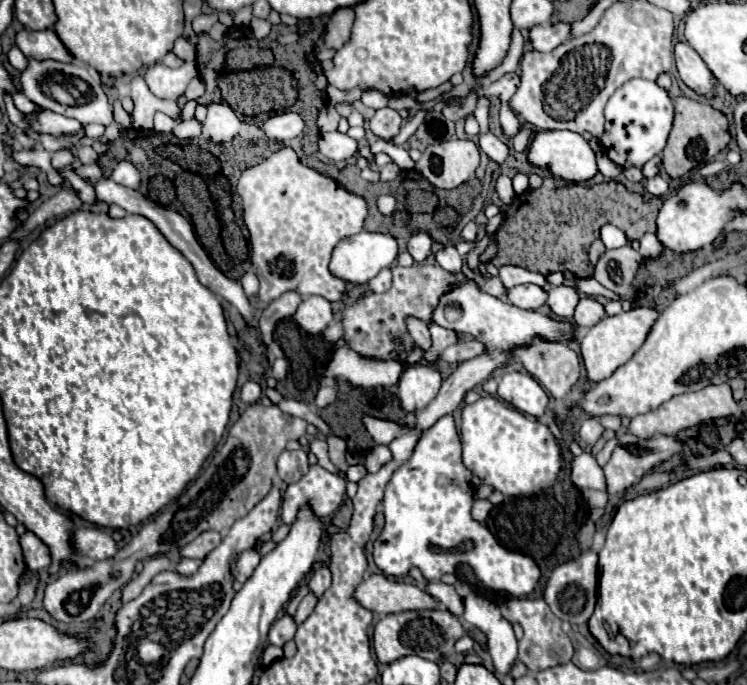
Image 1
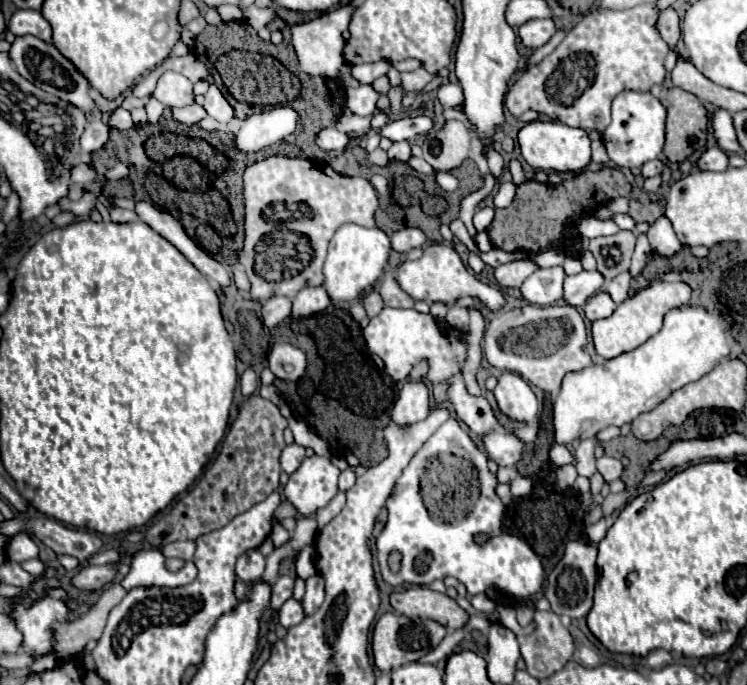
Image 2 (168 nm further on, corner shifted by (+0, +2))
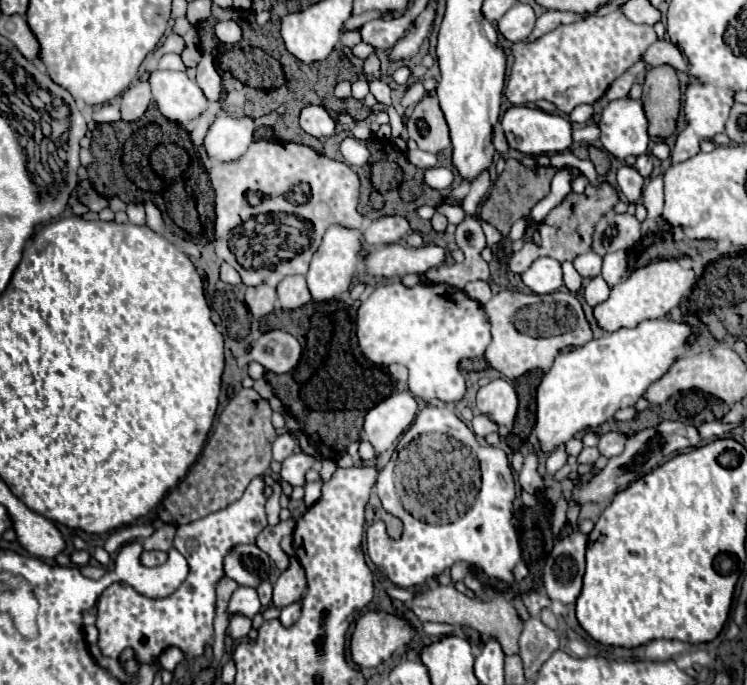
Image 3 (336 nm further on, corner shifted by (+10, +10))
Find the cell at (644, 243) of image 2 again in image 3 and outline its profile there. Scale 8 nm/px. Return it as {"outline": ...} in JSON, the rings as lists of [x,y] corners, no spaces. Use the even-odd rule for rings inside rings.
{"outline":[[[620,167],[618,169],[618,187],[620,191],[626,195],[629,202],[627,213],[635,214],[636,201],[642,195],[642,187],[644,187],[644,177],[634,169],[634,167]]]}

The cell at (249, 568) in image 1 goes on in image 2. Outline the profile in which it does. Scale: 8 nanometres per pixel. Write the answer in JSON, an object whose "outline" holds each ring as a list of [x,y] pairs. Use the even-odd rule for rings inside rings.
{"outline":[[[252,549],[246,553],[246,565],[238,567],[238,577],[242,581],[256,581],[264,573],[264,555],[258,549]]]}

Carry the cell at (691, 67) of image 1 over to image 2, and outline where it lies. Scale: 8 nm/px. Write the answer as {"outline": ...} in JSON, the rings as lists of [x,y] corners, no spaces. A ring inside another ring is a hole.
{"outline":[[[672,7],[660,11],[658,21],[656,21],[656,29],[658,29],[660,37],[668,45],[674,47],[678,43],[678,39],[680,39],[680,27],[678,27],[678,15],[676,15],[676,11]]]}

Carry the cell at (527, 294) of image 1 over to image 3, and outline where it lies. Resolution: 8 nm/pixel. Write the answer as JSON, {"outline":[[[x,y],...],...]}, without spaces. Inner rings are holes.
{"outline":[[[538,257],[538,261],[534,261],[530,269],[526,269],[520,277],[522,277],[522,283],[532,293],[538,293],[538,295],[554,293],[564,285],[560,263],[554,261],[552,257]]]}

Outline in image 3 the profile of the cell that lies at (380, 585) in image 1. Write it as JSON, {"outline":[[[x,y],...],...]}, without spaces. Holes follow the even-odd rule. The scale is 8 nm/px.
{"outline":[[[454,585],[448,587],[424,587],[420,589],[412,603],[410,603],[412,613],[420,619],[420,623],[428,623],[428,621],[436,621],[436,623],[450,623],[450,625],[466,625],[472,627],[476,631],[480,631],[482,635],[488,637],[496,637],[504,649],[506,655],[516,655],[518,653],[518,637],[522,631],[522,617],[516,613],[516,609],[512,607],[512,603],[508,599],[504,599],[502,595],[496,595],[494,599],[488,601],[480,601],[480,599],[470,599],[462,593],[458,593],[454,589]]]}

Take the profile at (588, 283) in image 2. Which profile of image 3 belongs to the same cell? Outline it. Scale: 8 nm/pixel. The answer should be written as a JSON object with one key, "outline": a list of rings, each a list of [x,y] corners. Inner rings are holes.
{"outline":[[[588,251],[588,253],[582,253],[574,259],[574,269],[580,273],[582,279],[592,279],[600,273],[602,269],[602,257],[596,255],[594,251]]]}

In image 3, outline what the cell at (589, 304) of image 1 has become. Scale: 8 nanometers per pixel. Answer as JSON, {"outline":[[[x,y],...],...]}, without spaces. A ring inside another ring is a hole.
{"outline":[[[600,275],[594,277],[594,279],[590,279],[588,285],[584,287],[584,299],[586,299],[586,303],[588,303],[590,307],[596,307],[598,303],[606,301],[608,295],[610,295],[610,289],[608,289],[606,281],[604,281]]]}

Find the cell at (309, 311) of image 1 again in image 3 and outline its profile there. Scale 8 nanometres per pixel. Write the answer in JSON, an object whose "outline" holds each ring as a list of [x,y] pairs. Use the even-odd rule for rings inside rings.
{"outline":[[[302,275],[284,277],[278,283],[276,291],[278,291],[278,299],[280,299],[284,309],[298,309],[298,307],[306,305],[308,301],[312,301],[312,295],[308,291],[306,279]]]}

